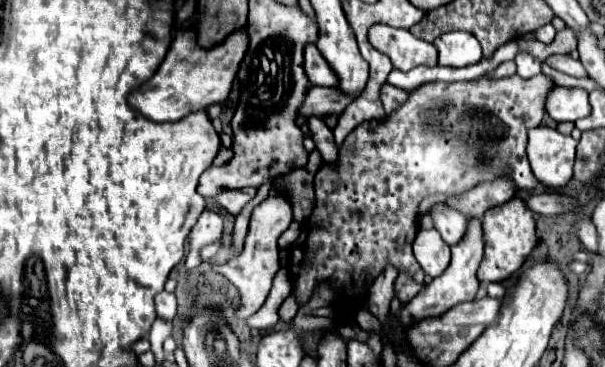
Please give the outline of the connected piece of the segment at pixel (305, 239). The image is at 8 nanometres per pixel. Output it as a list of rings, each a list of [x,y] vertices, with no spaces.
[[[543,73],[531,79],[511,75],[501,79],[481,77],[457,83],[433,81],[413,89],[409,99],[387,115],[385,121],[365,121],[357,125],[343,141],[339,161],[335,165],[323,165],[317,171],[317,201],[313,213],[303,223],[299,239],[289,249],[293,297],[297,305],[307,305],[321,283],[329,283],[335,291],[343,291],[347,279],[351,279],[351,283],[363,283],[365,279],[365,285],[369,287],[389,263],[399,271],[415,275],[421,267],[413,257],[411,245],[419,231],[419,203],[429,195],[459,195],[479,183],[495,181],[507,173],[519,191],[533,193],[541,183],[527,161],[527,129],[541,125],[545,115],[545,97],[553,87],[555,83]]]

